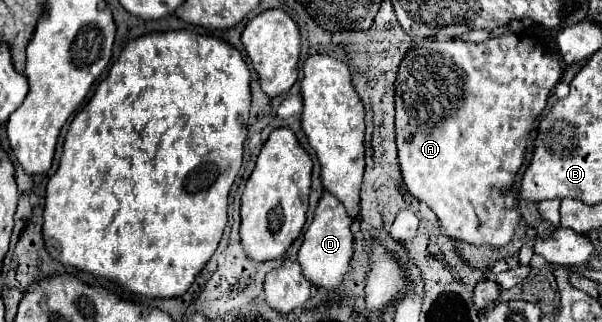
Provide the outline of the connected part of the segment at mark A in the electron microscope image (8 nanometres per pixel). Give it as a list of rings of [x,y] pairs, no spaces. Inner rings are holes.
[[[523,33],[501,35],[495,39],[483,41],[483,43],[427,41],[425,39],[413,51],[409,51],[409,55],[401,61],[397,83],[395,83],[395,107],[397,107],[395,129],[397,129],[397,149],[399,149],[399,165],[401,165],[403,181],[409,189],[409,193],[413,197],[417,197],[419,201],[427,203],[429,209],[439,217],[439,223],[449,237],[463,241],[463,243],[471,243],[471,245],[495,245],[495,247],[503,247],[513,239],[515,229],[519,227],[519,221],[521,221],[521,213],[517,207],[519,195],[517,195],[517,191],[513,191],[513,187],[515,187],[517,171],[521,169],[521,161],[525,159],[525,151],[527,151],[527,139],[523,139],[523,137],[527,137],[535,129],[537,119],[545,111],[547,95],[557,85],[559,77],[561,77],[561,57],[547,51],[539,41],[535,41],[533,37],[523,35]]]

